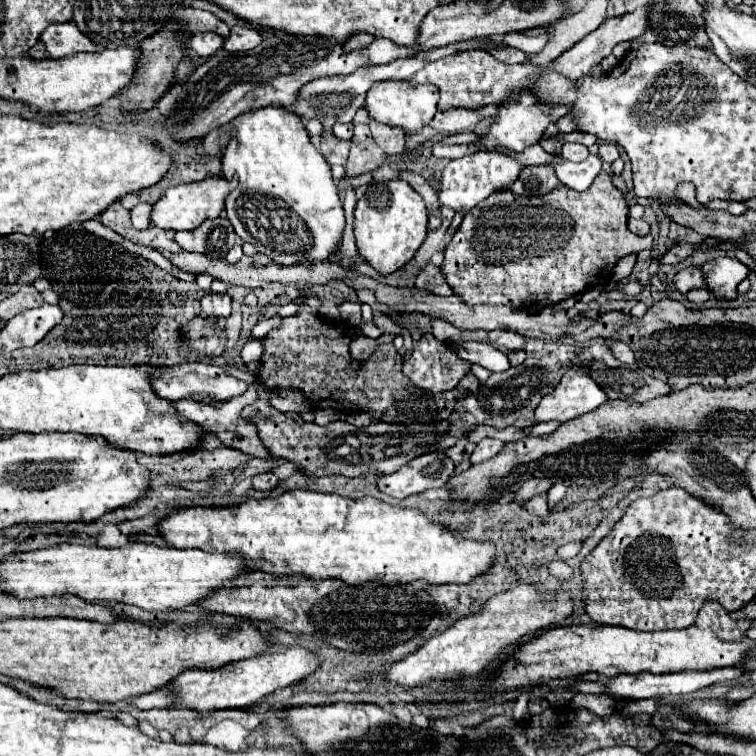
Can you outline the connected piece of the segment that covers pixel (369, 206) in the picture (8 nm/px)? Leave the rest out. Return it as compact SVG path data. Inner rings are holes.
M403 180L371 182L355 206L355 240L359 254L381 274L391 274L411 260L427 236L427 210L423 198Z

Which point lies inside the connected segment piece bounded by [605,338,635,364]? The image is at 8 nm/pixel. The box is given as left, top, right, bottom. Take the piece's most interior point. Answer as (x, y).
(620, 351)

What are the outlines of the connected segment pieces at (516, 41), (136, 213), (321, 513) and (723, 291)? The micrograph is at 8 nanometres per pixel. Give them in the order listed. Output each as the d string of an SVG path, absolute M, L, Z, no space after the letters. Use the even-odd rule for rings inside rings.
M510 33L503 36L503 42L510 47L517 48L526 54L532 55L540 52L548 42L548 34L526 36L523 33Z
M137 204L135 208L131 208L131 222L137 230L149 228L149 212L151 212L151 204Z
M287 490L275 498L245 500L233 508L187 508L171 512L159 524L159 534L175 548L199 548L203 552L237 552L247 560L247 566L277 576L303 574L313 580L341 578L349 584L361 582L413 582L427 580L429 584L467 584L473 578L489 572L495 558L493 542L477 542L457 538L445 526L429 522L421 510L383 504L375 498L343 498L337 494L317 494L313 490Z
M715 258L703 264L703 276L705 276L705 284L715 290L717 298L725 298L725 300L733 300L733 290L737 290L739 282L743 278L749 276L749 268L739 262L737 258Z

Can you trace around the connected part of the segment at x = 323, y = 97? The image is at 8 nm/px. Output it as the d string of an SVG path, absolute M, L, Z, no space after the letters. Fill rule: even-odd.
M401 58L383 66L365 66L363 70L355 70L355 74L347 76L335 76L335 78L315 78L307 82L297 94L297 100L289 112L297 114L303 120L313 120L317 118L323 124L323 132L331 132L331 128L341 122L341 124L351 124L353 116L359 108L365 106L365 94L375 82L387 82L387 80L409 80L419 68L423 68L425 60L413 60L413 58Z

